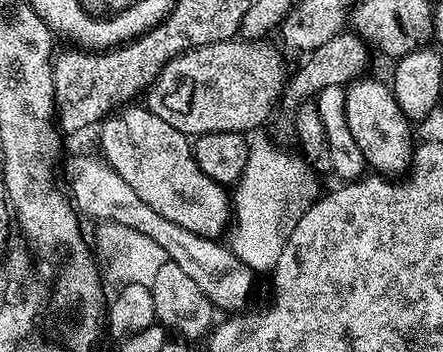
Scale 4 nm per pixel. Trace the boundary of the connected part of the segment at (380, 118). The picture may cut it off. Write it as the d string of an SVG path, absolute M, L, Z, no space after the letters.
M358 78L346 88L346 101L344 102L344 114L348 114L348 130L356 146L360 146L360 154L364 154L367 169L373 170L383 178L398 178L409 169L416 139L410 133L411 121L401 112L400 106L394 97L394 91L386 80L366 80Z

